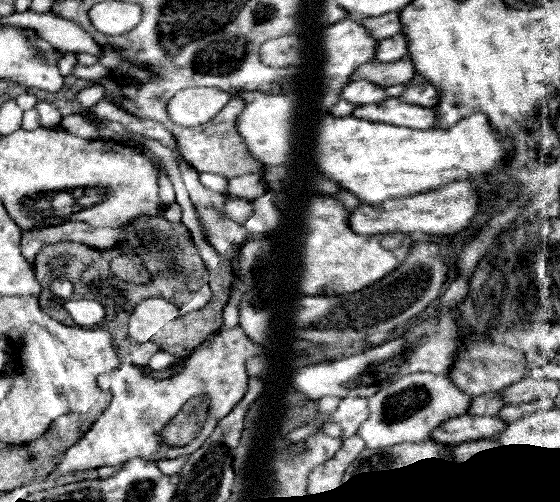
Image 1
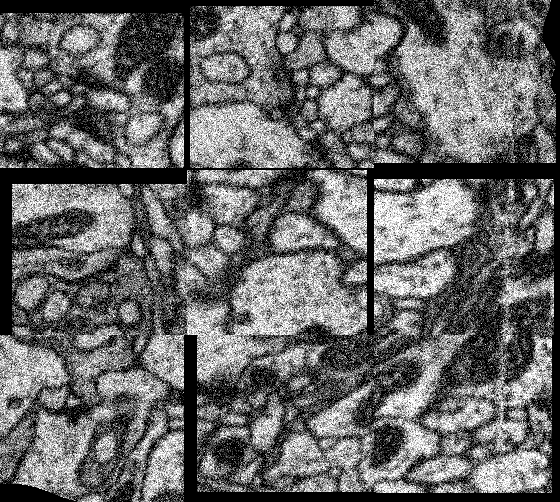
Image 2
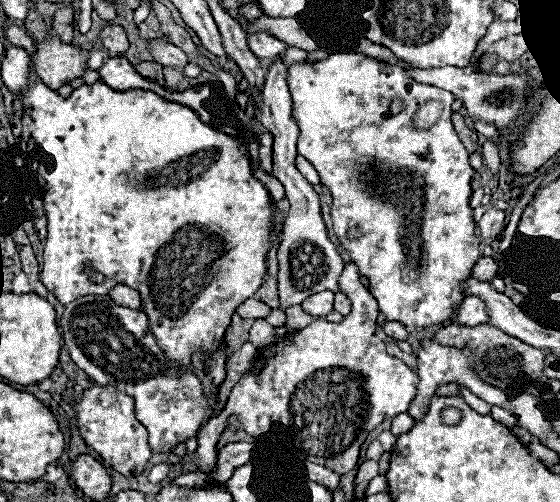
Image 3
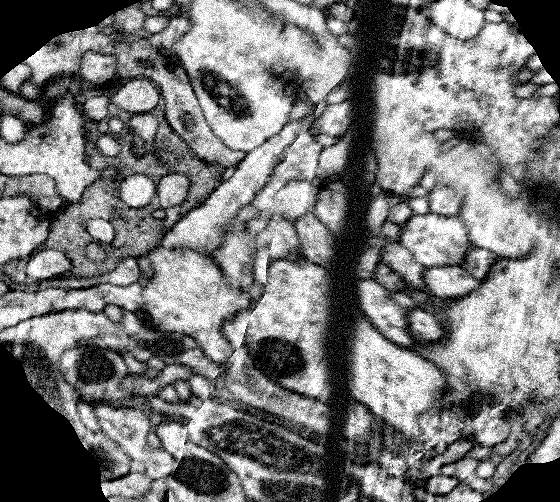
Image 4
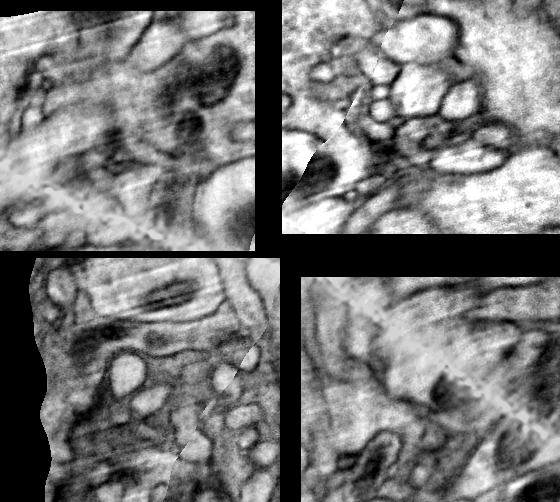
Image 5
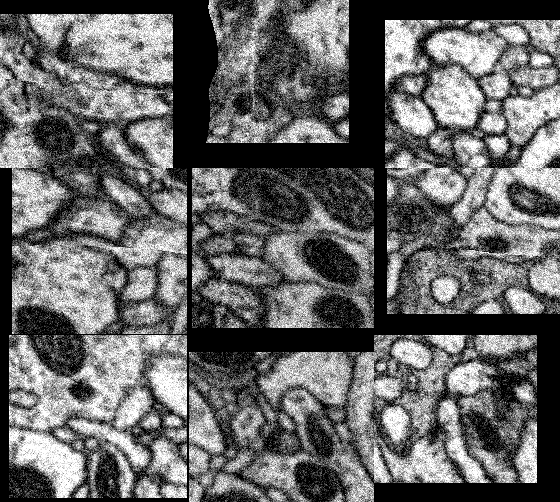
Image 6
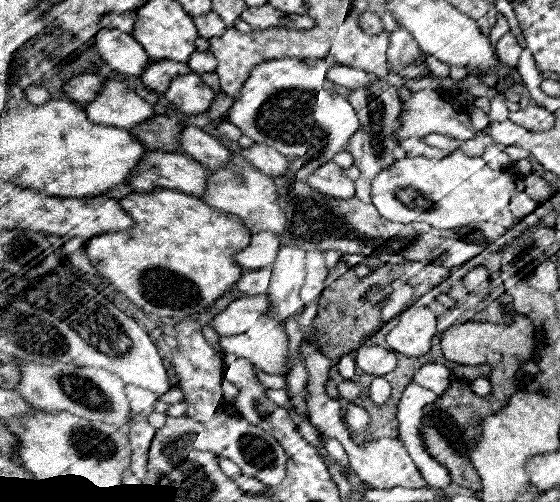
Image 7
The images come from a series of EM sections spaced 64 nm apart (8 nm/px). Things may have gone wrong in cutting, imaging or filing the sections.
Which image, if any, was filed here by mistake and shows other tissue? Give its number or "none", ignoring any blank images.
3

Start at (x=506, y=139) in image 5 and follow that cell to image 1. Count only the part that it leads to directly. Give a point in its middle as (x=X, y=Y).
(x=425, y=96)

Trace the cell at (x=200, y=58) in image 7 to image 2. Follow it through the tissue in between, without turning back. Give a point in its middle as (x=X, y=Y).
(x=309, y=110)

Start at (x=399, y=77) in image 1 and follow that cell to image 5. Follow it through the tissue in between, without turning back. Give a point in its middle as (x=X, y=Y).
(x=411, y=135)

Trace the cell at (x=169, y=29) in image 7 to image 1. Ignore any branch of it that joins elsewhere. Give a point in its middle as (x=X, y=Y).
(x=338, y=49)

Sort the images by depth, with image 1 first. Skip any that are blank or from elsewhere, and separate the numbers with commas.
1, 2, 4, 5, 6, 7

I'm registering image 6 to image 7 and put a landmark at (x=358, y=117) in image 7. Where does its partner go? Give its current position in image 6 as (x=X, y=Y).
(x=89, y=466)

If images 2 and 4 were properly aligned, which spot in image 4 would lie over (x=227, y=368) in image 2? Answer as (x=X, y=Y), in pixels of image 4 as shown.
(x=167, y=318)

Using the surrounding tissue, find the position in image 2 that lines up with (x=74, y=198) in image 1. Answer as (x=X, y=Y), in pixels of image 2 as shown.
(x=50, y=226)

